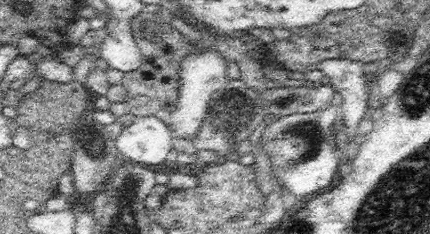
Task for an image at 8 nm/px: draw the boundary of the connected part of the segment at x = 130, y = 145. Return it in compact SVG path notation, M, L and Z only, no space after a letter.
M138 117L116 138L121 159L141 164L161 164L173 148L174 133L159 117Z

